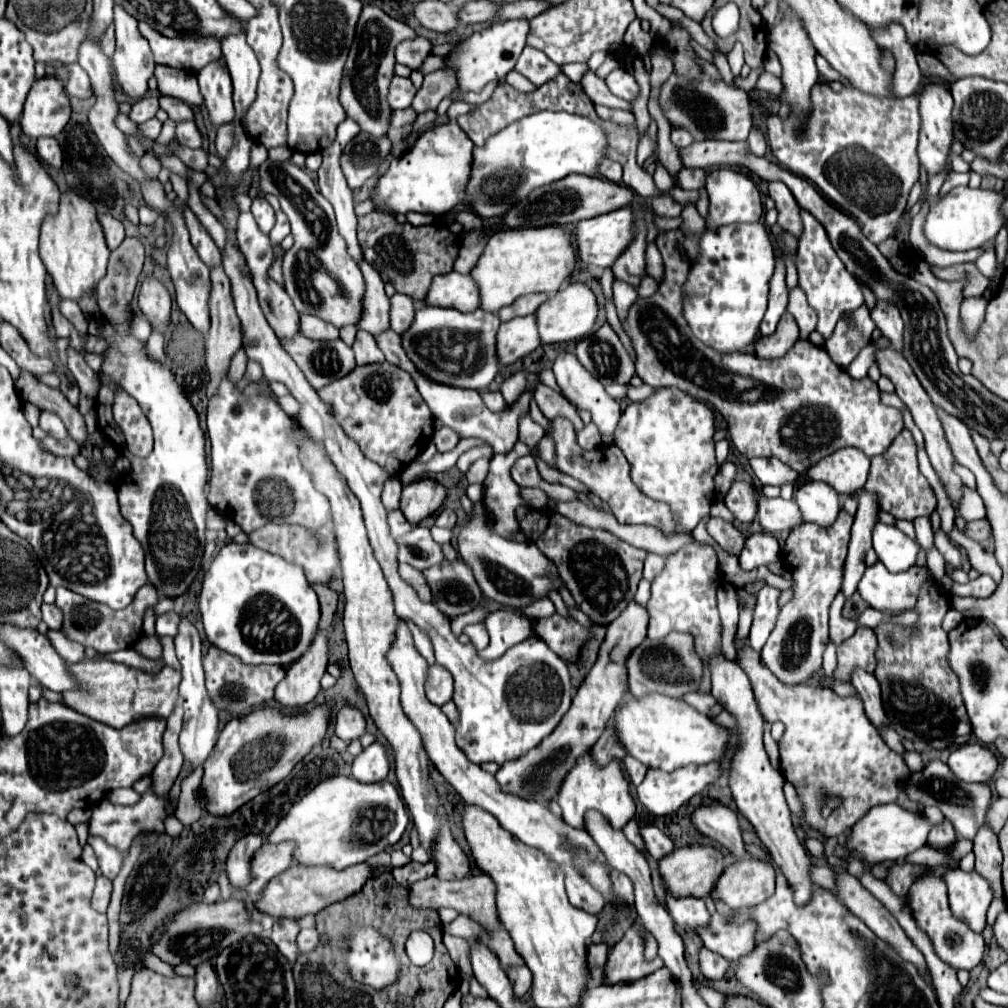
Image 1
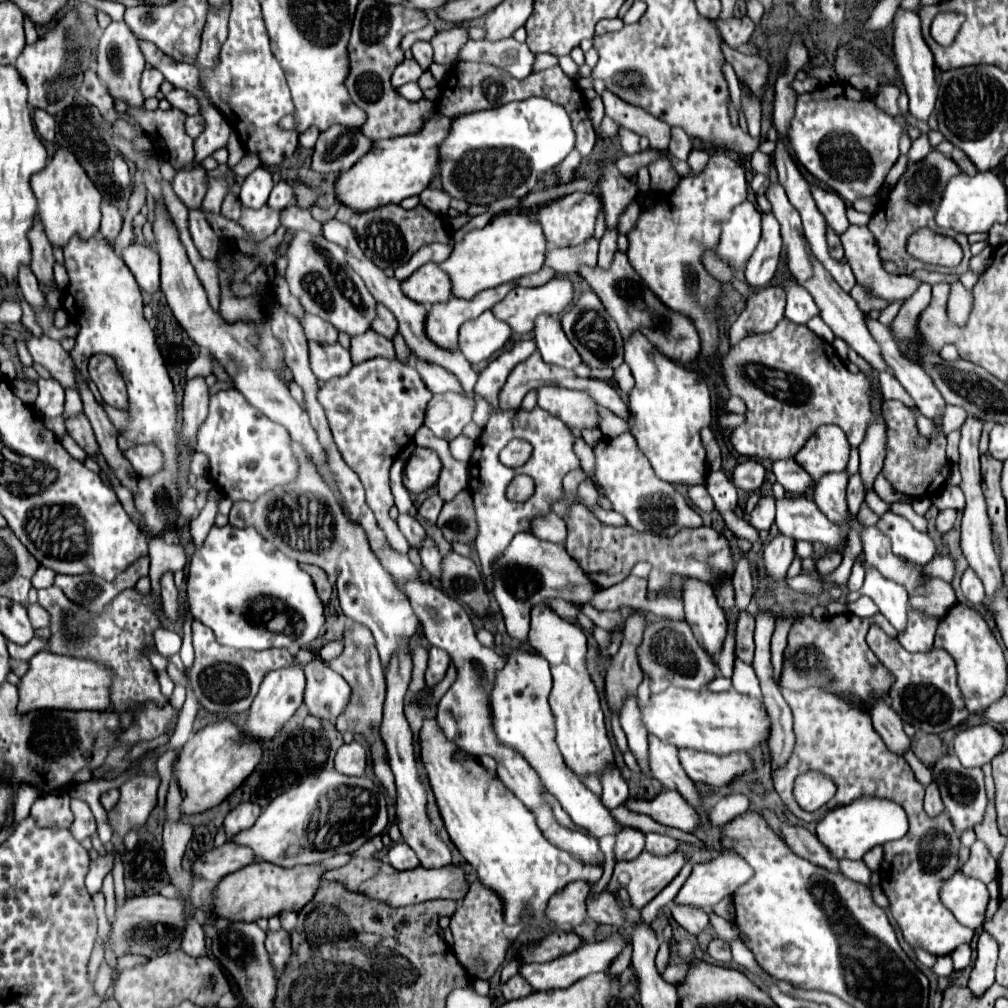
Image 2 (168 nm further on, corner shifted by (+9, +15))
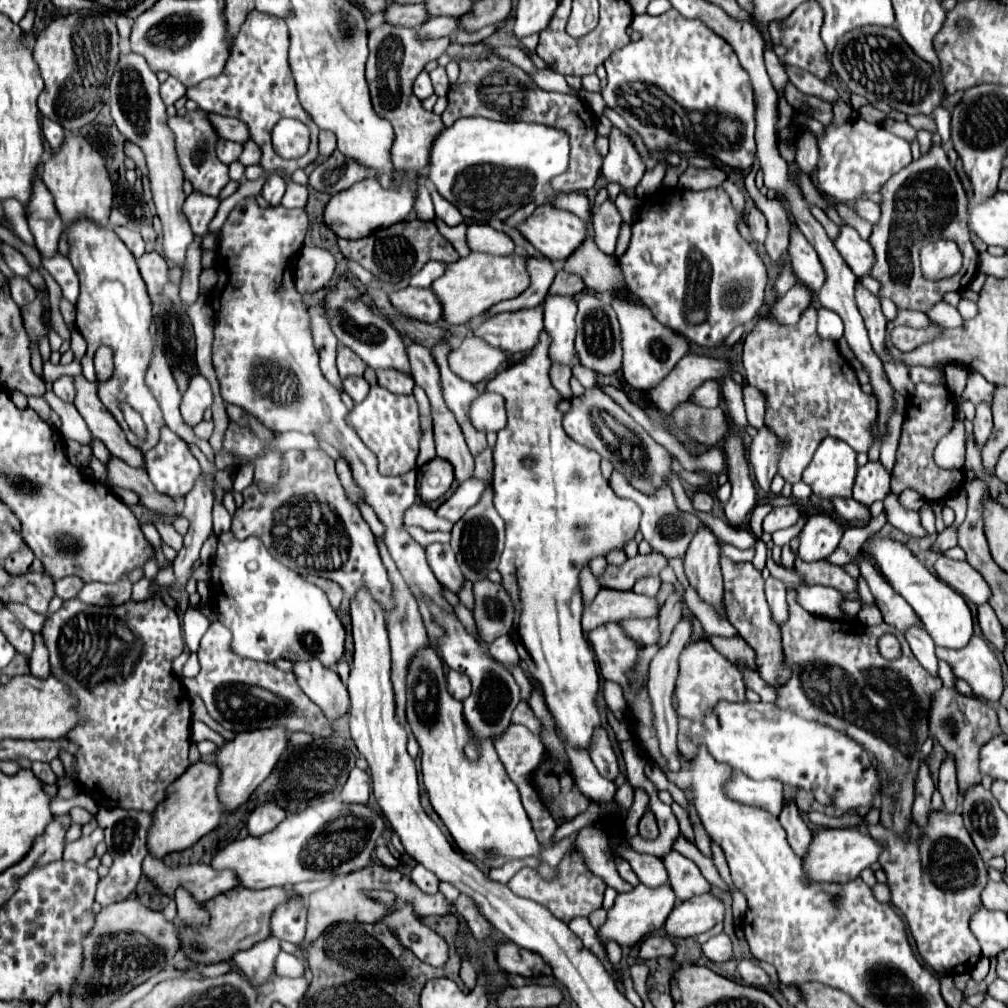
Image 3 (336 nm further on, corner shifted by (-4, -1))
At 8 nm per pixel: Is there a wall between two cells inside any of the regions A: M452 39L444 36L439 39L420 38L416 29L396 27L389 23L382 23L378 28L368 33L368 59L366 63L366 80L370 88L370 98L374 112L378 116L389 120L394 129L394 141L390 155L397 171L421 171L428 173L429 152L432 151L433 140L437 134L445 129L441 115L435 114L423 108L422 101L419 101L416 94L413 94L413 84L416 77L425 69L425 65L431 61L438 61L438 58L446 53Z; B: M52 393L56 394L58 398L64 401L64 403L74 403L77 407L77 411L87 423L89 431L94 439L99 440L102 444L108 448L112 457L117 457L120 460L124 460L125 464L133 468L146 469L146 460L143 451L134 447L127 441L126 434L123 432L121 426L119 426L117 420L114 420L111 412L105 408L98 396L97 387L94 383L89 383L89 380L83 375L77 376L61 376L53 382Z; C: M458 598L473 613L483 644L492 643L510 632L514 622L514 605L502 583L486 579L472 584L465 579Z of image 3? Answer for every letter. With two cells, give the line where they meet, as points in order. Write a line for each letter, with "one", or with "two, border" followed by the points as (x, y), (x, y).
A: one
B: two, border (74, 376), (75, 389), (74, 402)
C: two, border (472, 584), (473, 599), (473, 613)

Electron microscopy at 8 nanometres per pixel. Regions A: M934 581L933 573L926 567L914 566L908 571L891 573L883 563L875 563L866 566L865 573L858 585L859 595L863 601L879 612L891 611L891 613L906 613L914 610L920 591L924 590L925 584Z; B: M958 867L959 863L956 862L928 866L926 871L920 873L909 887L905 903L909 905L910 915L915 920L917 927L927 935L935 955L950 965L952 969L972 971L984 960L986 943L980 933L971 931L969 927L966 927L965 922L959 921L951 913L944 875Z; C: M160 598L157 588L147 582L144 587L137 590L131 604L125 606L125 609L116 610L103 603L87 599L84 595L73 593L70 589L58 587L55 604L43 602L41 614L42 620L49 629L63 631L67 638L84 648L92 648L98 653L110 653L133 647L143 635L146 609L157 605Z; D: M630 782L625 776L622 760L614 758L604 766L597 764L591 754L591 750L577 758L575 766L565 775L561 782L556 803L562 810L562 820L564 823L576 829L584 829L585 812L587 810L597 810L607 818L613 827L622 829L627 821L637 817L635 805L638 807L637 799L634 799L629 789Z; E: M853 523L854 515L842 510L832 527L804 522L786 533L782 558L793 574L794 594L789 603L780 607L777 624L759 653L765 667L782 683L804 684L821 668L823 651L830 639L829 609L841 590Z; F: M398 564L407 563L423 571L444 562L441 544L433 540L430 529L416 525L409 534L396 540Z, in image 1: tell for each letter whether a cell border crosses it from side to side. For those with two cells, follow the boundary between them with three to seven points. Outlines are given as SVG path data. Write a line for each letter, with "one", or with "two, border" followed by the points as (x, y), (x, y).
A: one
B: one
C: two, border (55, 603), (61, 609), (63, 616), (60, 629)
D: one
E: one
F: one

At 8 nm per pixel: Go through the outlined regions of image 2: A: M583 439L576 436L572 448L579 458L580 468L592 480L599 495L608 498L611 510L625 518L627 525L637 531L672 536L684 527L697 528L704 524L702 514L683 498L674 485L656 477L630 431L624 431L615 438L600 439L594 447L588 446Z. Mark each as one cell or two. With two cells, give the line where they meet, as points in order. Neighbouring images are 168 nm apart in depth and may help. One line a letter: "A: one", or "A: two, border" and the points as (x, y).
A: two, border (593, 447), (592, 451), (595, 461), (593, 477), (606, 496)

